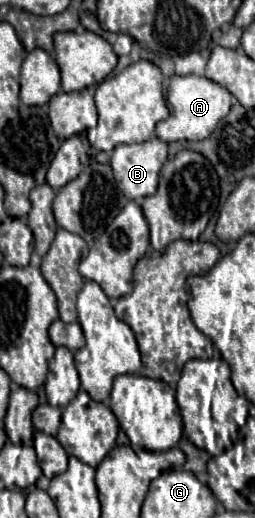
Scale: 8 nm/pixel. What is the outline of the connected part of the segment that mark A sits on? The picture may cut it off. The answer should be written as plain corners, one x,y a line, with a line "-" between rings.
198,75
168,77
166,97
170,103
170,117
156,125
156,135
162,141
200,141
204,137
210,137
218,121
228,115
232,105
232,95
224,87

